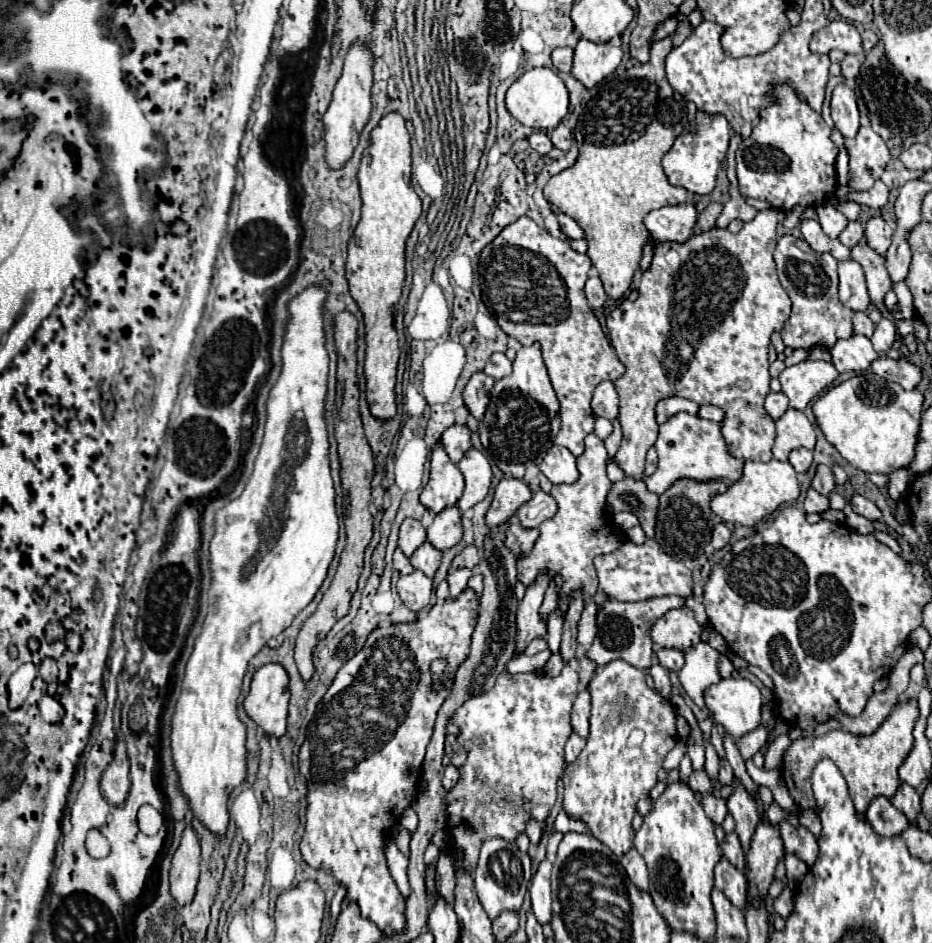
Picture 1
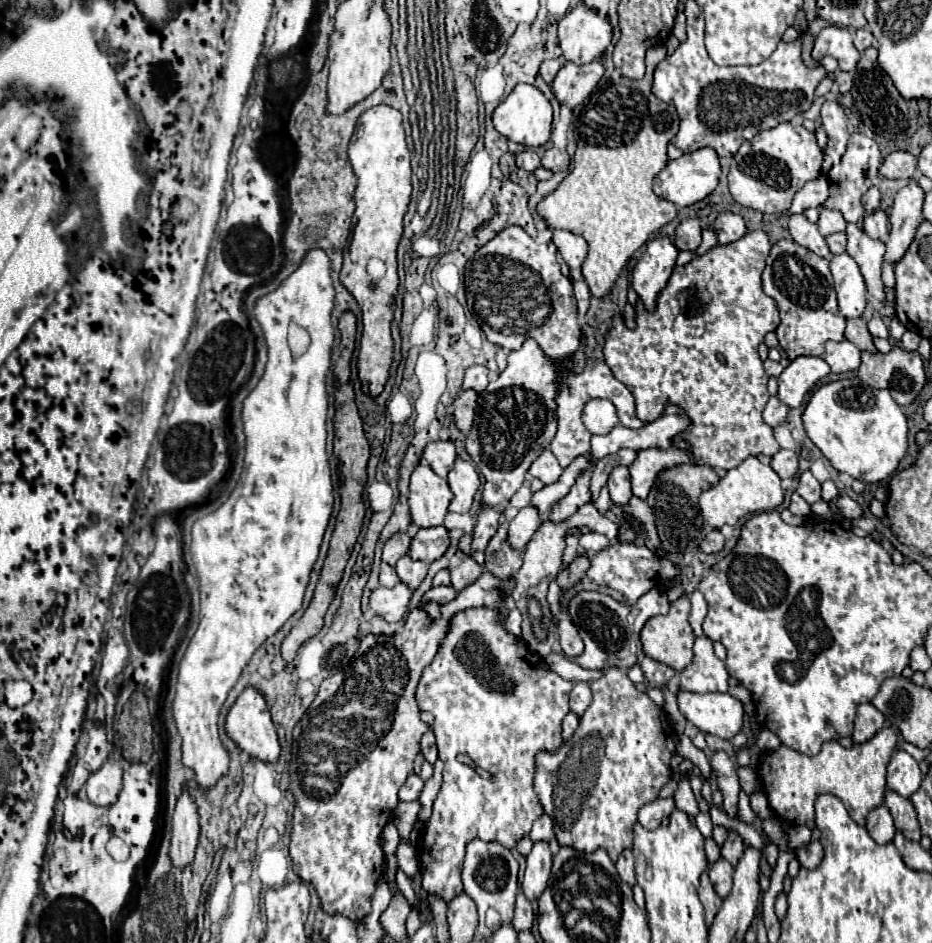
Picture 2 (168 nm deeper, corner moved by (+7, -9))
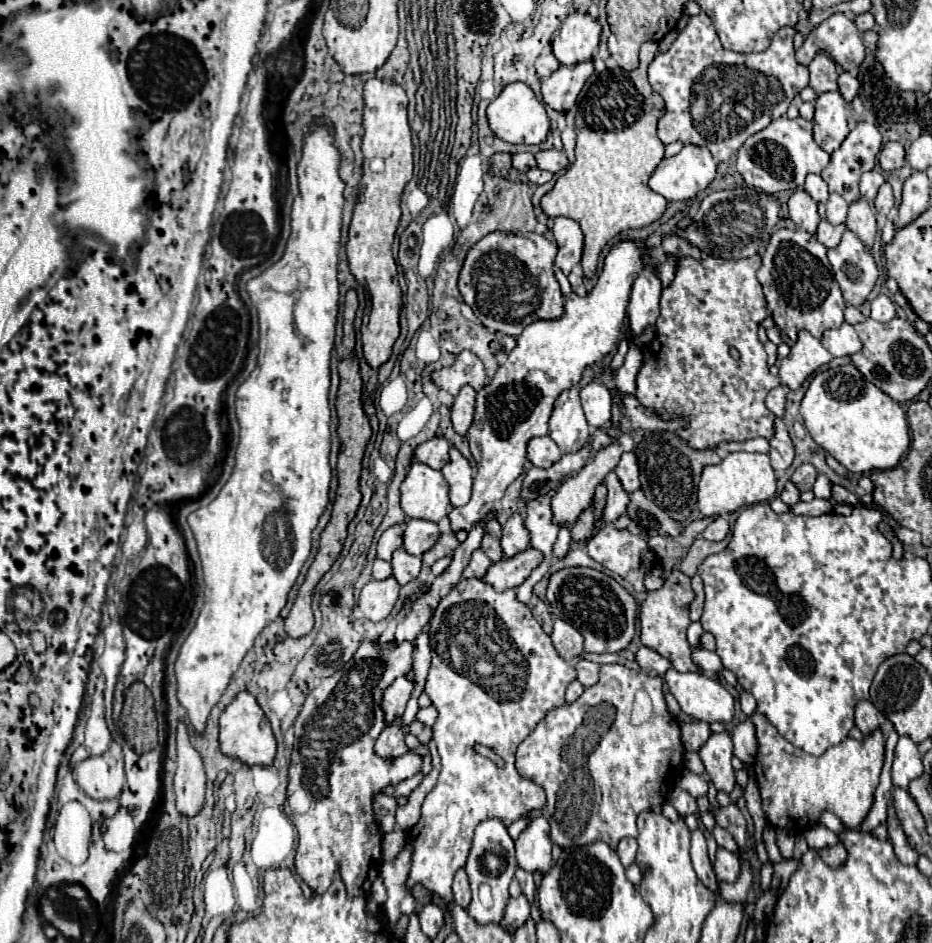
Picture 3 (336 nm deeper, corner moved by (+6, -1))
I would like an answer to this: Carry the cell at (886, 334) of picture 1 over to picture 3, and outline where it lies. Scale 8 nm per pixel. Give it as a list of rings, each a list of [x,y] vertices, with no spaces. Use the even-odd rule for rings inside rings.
[[[878,295],[870,305],[872,305],[872,315],[870,317],[876,319],[876,321],[884,323],[884,321],[896,317],[896,305],[888,295]]]

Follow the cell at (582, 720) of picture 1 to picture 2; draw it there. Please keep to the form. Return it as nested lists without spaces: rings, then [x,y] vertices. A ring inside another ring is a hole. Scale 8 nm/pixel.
[[[579,681],[575,683],[573,691],[571,691],[571,711],[575,711],[577,715],[583,715],[583,711],[591,705],[591,687],[587,681]]]

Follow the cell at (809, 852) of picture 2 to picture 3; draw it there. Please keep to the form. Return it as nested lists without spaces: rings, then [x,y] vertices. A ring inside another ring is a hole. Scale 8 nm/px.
[[[838,843],[838,845],[832,845],[832,847],[820,849],[818,855],[820,855],[820,859],[822,859],[826,865],[838,867],[838,865],[842,865],[844,859],[846,859],[846,849],[844,849],[842,843]]]

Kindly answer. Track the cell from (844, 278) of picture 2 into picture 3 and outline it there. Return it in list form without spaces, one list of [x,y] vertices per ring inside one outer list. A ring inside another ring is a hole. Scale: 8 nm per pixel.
[[[846,231],[840,245],[828,251],[828,259],[846,303],[860,307],[878,279],[874,257],[852,231]]]

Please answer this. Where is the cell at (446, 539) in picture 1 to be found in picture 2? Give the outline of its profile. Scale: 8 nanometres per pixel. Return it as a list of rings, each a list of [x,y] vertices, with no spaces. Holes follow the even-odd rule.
[[[429,527],[429,529],[419,529],[415,537],[411,539],[411,549],[409,557],[419,559],[425,563],[431,563],[439,559],[449,547],[449,535],[445,527]]]

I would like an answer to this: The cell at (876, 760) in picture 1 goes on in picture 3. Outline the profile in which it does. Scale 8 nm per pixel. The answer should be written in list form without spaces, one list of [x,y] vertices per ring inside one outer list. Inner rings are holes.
[[[754,713],[750,721],[756,725],[758,739],[758,755],[754,763],[756,781],[764,813],[774,827],[788,829],[798,835],[814,825],[822,811],[832,811],[850,829],[860,827],[872,807],[874,789],[878,787],[884,763],[884,735],[880,729],[864,741],[846,737],[840,745],[830,747],[820,757],[814,757],[788,743],[764,715]]]

